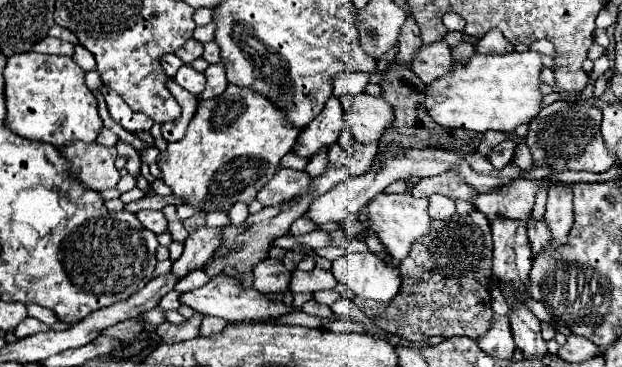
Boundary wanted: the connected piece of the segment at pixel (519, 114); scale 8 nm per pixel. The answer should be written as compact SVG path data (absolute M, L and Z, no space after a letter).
M536 51L508 55L474 53L468 61L454 61L450 73L426 85L424 107L442 127L480 133L488 129L512 133L518 125L530 123L530 119L540 111L540 69L540 53Z

